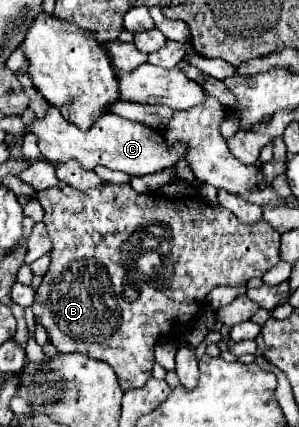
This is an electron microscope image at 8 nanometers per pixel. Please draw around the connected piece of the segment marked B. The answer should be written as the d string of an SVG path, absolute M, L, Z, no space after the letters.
M57 183L37 193L37 201L45 209L53 249L49 271L35 295L33 313L47 329L57 351L83 353L109 363L123 391L145 385L155 363L155 343L161 337L183 333L173 329L189 327L205 295L215 285L245 285L251 277L263 277L281 261L281 233L269 223L263 219L253 225L241 223L229 209L213 207L195 197L169 199L159 193L137 193L129 183L105 183L87 191Z

